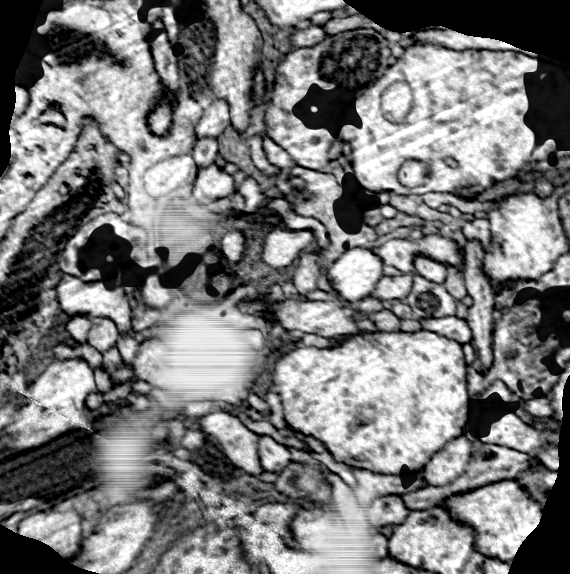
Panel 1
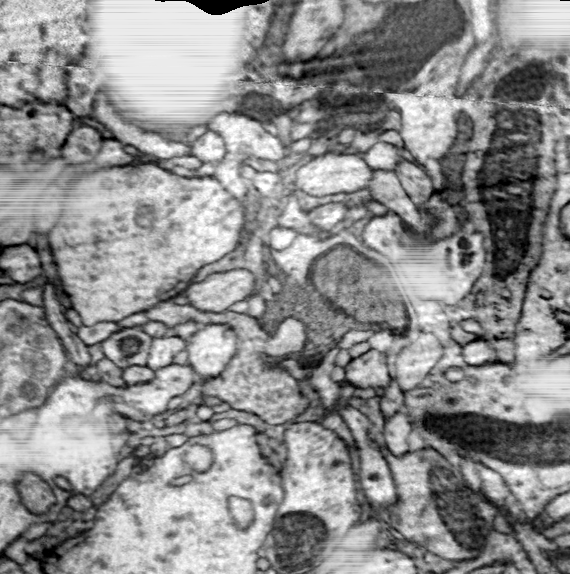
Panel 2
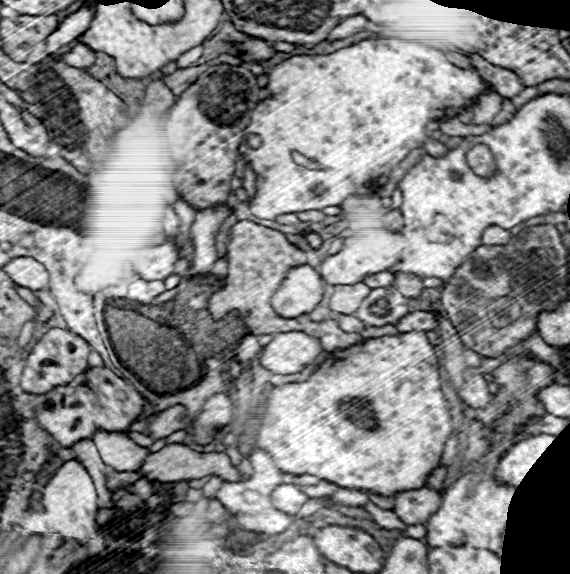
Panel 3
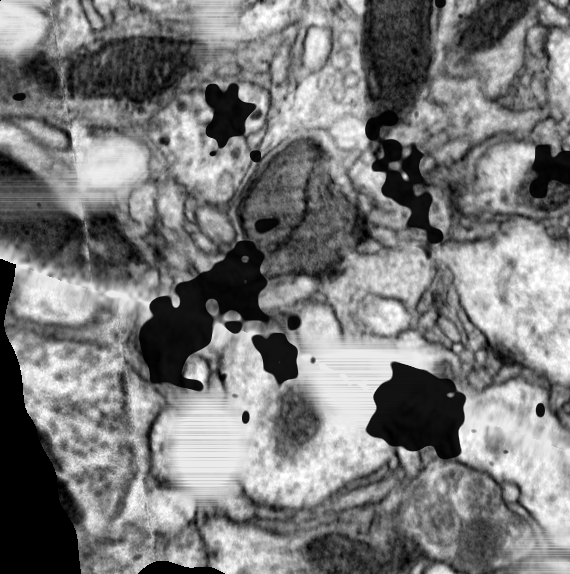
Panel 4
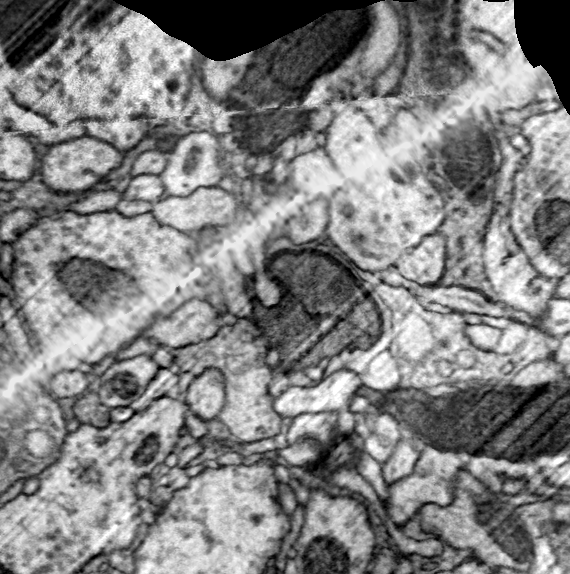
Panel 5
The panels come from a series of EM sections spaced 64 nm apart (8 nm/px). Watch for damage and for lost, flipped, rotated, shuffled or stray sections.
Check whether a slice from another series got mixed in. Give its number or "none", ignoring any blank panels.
none

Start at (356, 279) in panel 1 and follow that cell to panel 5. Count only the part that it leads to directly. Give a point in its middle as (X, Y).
(207, 395)

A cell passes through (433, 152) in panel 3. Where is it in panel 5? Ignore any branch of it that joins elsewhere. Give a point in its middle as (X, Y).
(123, 560)

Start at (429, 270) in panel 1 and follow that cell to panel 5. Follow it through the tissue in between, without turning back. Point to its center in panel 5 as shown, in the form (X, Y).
(118, 415)

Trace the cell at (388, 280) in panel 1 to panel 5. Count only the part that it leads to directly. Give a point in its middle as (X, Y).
(166, 384)

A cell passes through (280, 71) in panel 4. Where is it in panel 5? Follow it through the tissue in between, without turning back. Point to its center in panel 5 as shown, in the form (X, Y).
(469, 302)

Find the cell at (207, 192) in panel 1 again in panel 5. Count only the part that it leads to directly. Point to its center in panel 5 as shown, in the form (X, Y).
(337, 392)

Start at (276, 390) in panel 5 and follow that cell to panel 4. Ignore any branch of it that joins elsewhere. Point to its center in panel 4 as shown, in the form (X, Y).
(367, 244)

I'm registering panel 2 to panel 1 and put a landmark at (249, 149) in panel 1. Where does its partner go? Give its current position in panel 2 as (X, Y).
(359, 415)

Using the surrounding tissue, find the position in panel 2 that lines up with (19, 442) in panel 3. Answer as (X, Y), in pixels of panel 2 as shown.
(479, 185)

